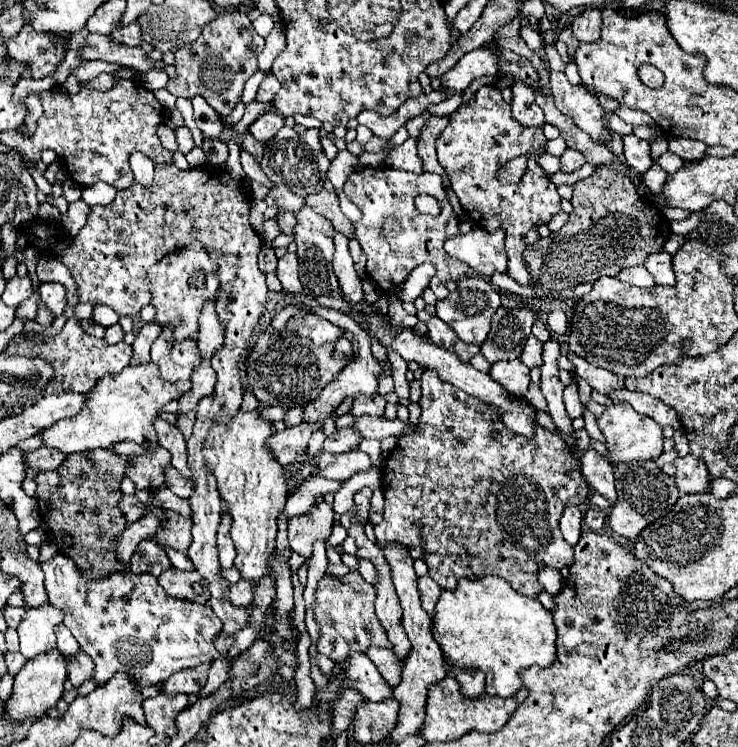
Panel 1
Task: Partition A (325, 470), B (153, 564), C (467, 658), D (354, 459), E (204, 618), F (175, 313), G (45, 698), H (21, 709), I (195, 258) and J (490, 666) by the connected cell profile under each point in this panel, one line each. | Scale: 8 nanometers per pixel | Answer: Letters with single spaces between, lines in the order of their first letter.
A D
B
C J
E
F I
G H

